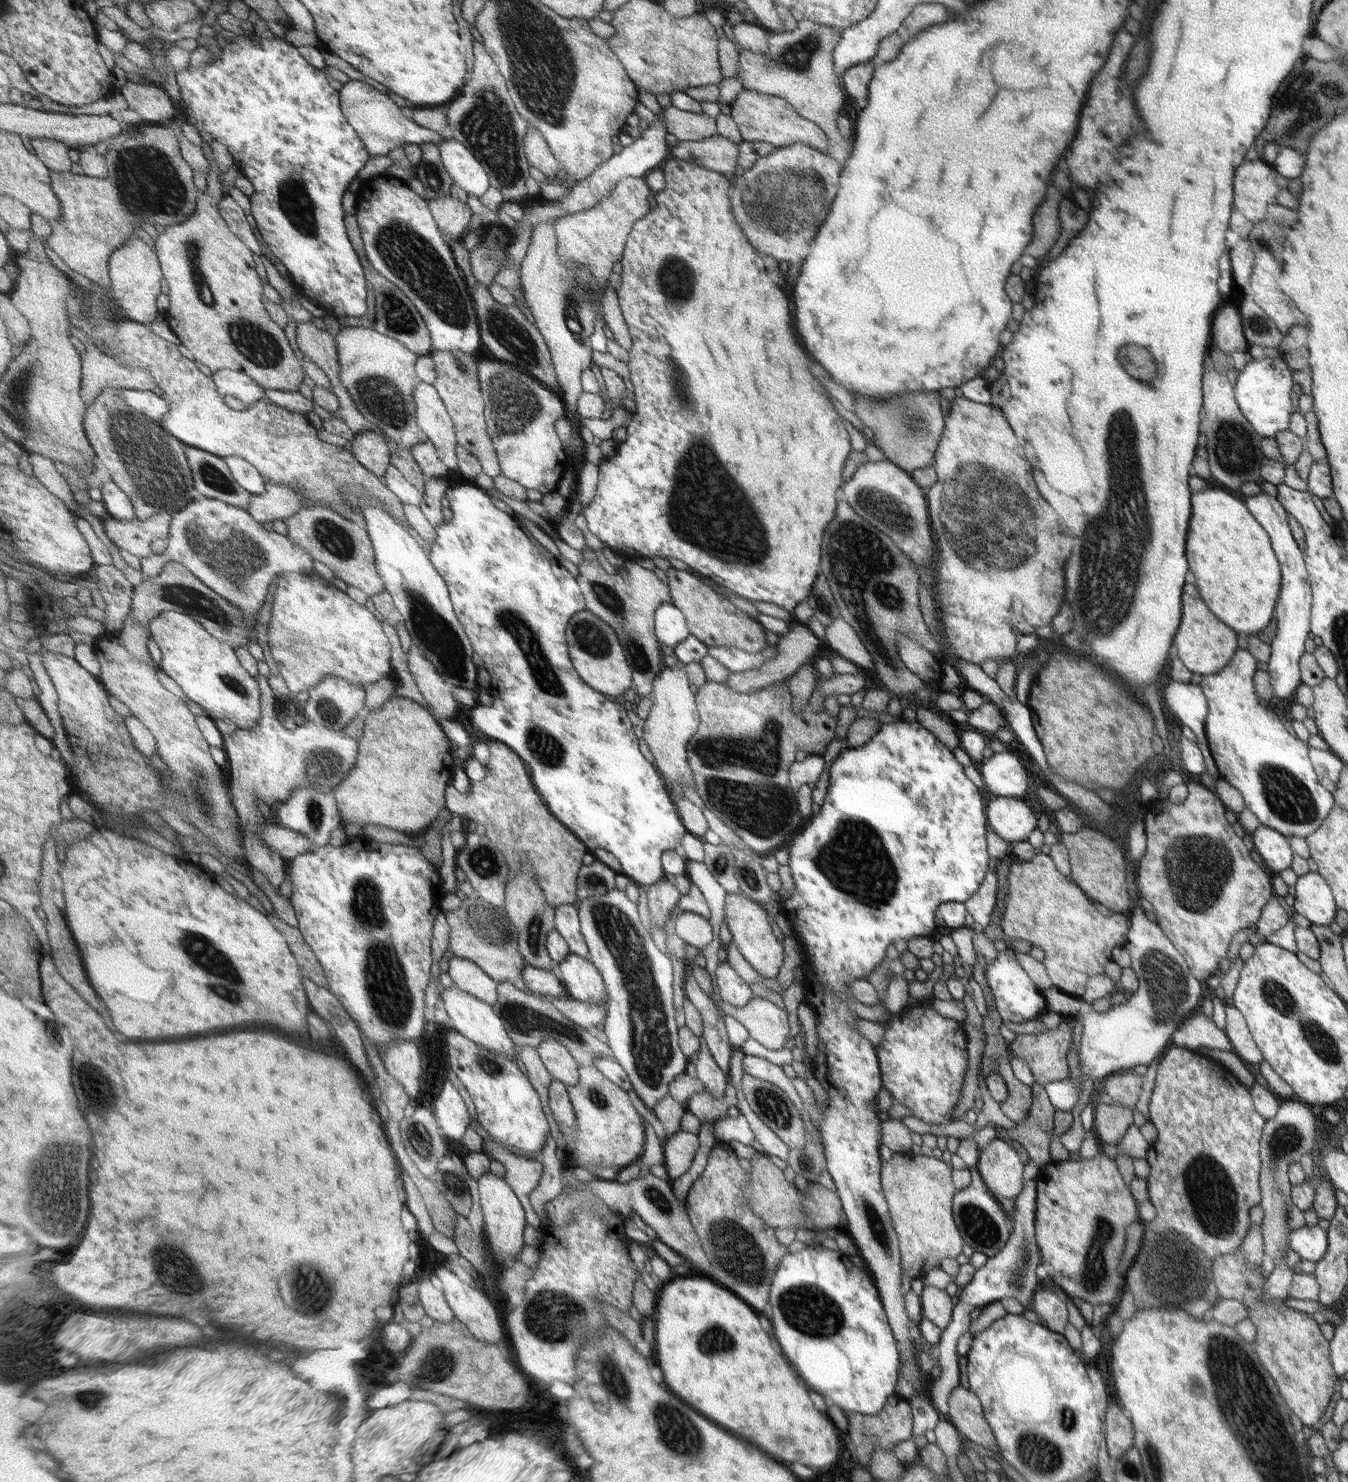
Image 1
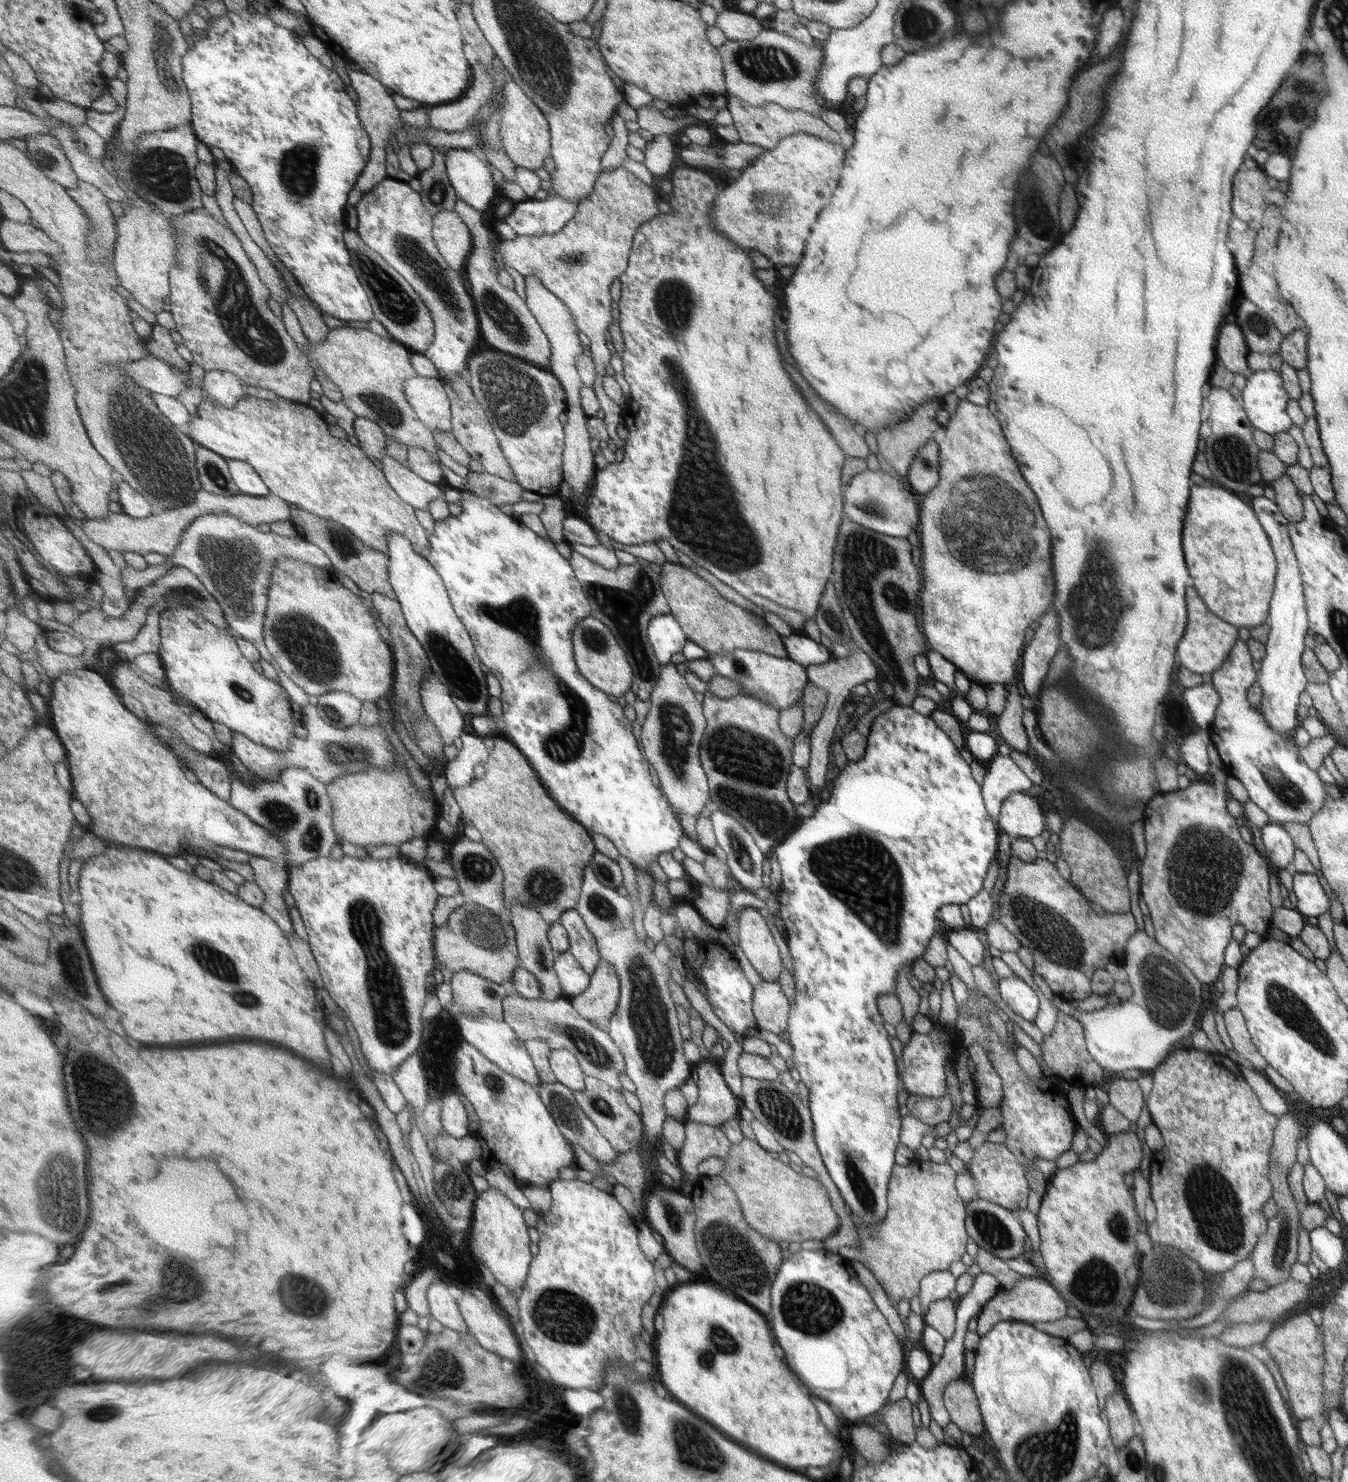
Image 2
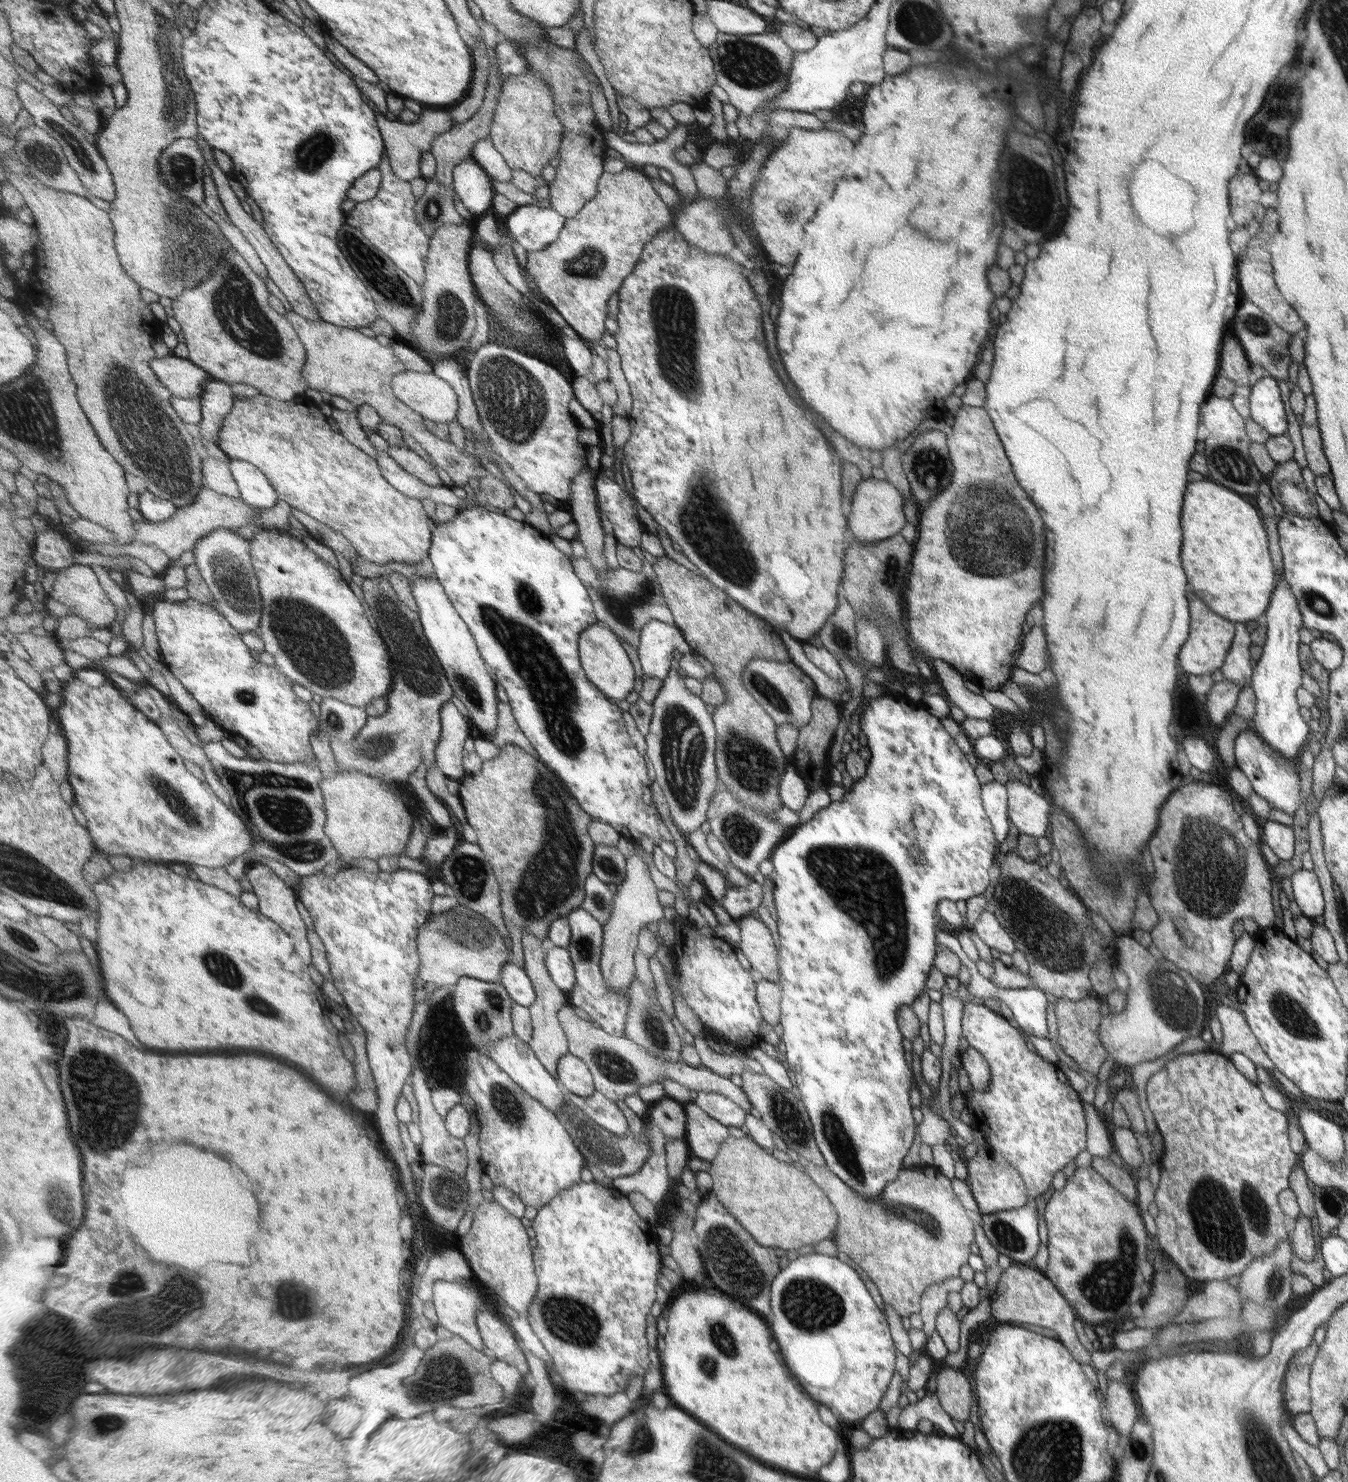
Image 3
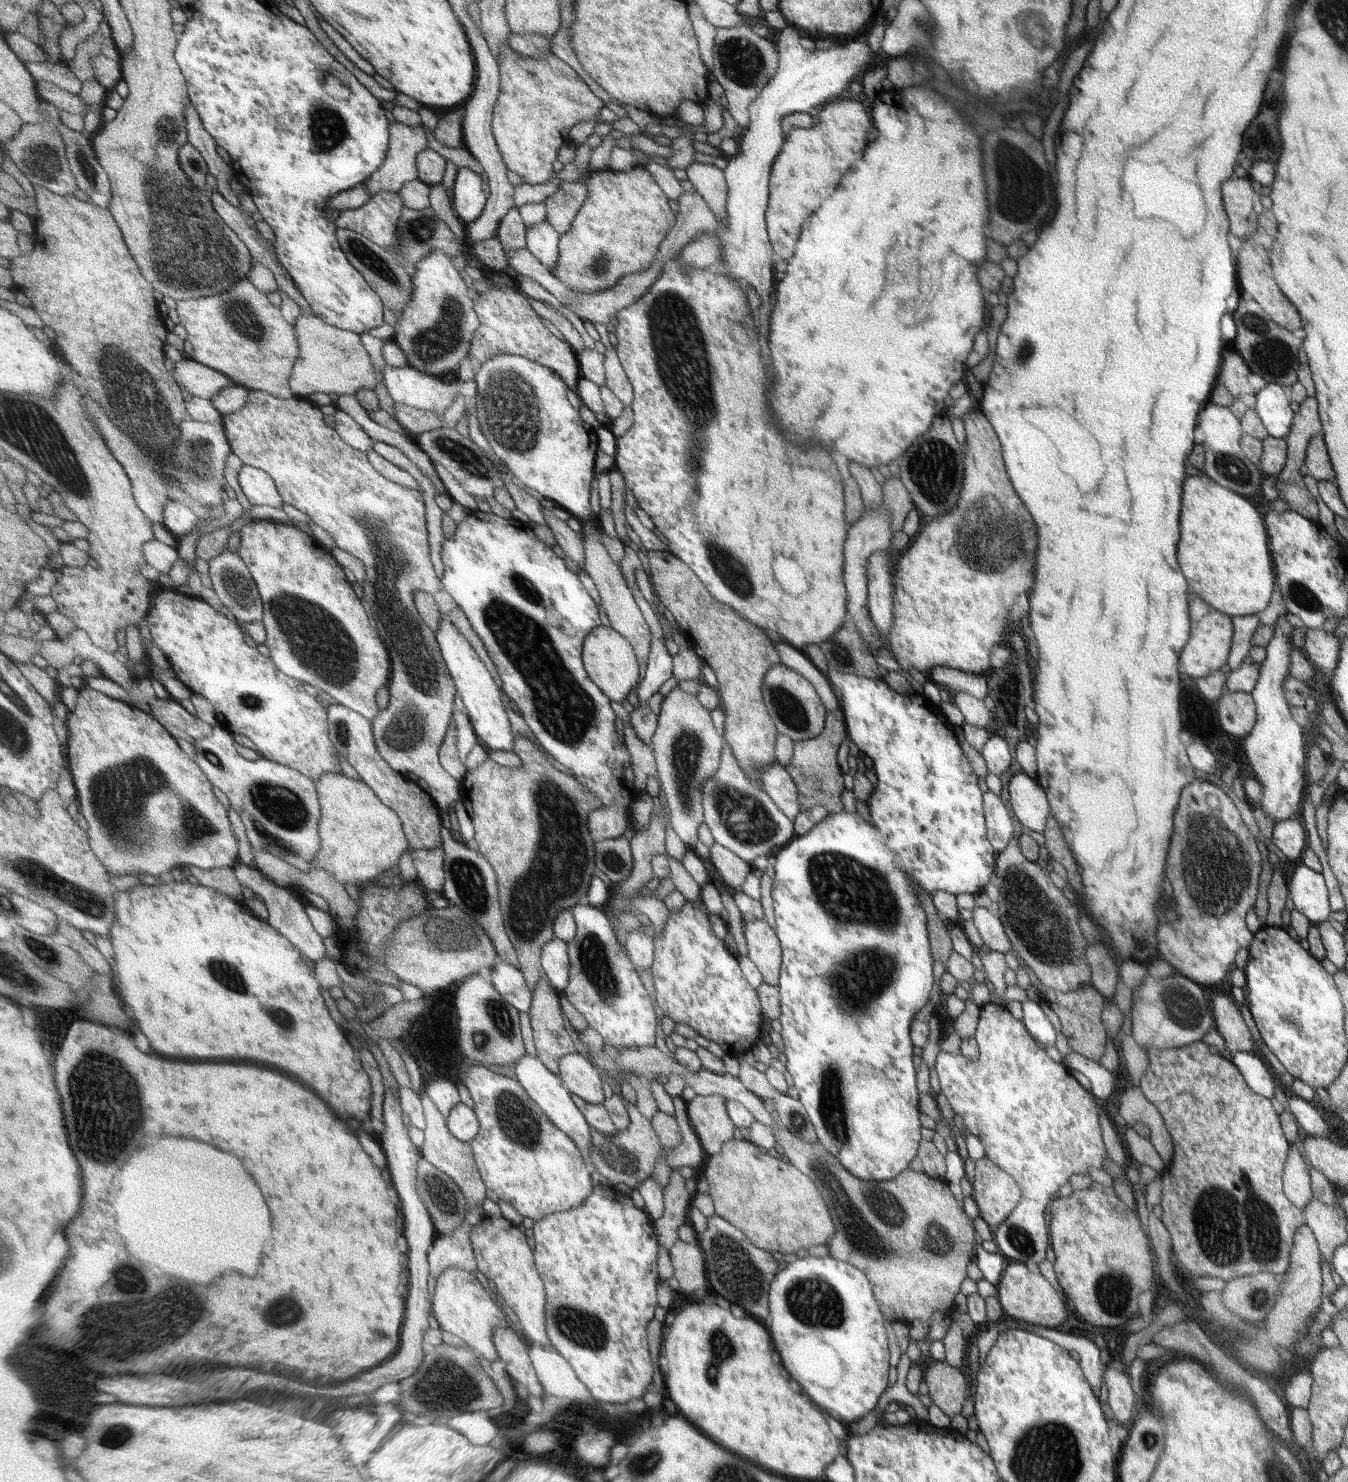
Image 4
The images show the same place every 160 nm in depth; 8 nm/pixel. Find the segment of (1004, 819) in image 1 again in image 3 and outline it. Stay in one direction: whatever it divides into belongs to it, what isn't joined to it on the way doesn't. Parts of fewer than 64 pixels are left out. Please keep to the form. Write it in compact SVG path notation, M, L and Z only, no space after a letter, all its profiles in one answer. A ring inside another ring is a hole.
M1009 781L1004 787L1009 822L1019 833L1035 839L1044 837L1049 804L1043 800L1043 796L1037 796L1029 786L1023 786L1019 781Z

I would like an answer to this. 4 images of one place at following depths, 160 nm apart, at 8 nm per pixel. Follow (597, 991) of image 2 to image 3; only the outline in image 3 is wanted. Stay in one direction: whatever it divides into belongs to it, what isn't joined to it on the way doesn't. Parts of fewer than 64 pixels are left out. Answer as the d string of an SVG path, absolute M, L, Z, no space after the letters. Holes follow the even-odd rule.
M633 853L628 858L628 872L625 882L619 886L615 895L614 911L610 921L604 927L604 945L602 948L602 973L606 985L611 991L623 991L635 978L635 955L639 948L639 934L649 922L659 922L663 918L663 906L657 896L659 888L655 886L647 862Z

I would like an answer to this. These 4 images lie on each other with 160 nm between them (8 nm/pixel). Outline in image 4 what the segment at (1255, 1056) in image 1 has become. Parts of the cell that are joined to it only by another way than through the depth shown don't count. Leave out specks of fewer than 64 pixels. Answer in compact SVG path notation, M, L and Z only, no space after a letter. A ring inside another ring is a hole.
M1216 996L1211 1000L1214 1011L1215 1030L1223 1038L1225 1050L1232 1057L1237 1052L1253 1052L1253 1040L1243 1024L1235 1004L1225 996Z

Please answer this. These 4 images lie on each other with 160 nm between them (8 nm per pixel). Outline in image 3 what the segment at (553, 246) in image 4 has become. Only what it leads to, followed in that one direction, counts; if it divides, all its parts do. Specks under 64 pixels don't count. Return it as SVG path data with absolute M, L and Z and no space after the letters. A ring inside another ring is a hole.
M536 205L517 206L503 218L502 225L508 226L511 234L527 251L540 251L552 245L566 225L566 216L553 206L539 208Z

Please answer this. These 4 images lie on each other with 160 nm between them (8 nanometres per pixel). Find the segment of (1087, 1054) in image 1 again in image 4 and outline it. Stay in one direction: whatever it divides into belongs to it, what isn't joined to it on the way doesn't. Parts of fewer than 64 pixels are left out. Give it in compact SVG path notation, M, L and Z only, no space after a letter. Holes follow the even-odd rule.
M1178 972L1159 979L1145 975L1140 984L1132 990L1132 1001L1128 1016L1131 1016L1130 1037L1139 1046L1150 1044L1153 1048L1181 1048L1201 1040L1201 1036L1211 1028L1211 1012L1201 994L1201 988L1195 986Z

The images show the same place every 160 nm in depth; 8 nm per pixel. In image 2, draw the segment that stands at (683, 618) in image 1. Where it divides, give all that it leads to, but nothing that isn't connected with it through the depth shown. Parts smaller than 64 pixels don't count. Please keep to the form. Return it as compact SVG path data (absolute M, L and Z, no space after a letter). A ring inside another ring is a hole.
M671 612L654 616L650 622L649 636L660 663L671 663L673 654L683 653L688 636L681 623Z

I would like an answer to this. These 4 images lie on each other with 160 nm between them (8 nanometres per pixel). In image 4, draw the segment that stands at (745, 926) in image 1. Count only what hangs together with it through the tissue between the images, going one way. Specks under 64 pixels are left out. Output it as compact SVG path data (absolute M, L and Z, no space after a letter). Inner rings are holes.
M748 918L746 921L748 956L759 967L762 981L777 986L777 976L781 972L782 949L773 930L763 924L763 920Z

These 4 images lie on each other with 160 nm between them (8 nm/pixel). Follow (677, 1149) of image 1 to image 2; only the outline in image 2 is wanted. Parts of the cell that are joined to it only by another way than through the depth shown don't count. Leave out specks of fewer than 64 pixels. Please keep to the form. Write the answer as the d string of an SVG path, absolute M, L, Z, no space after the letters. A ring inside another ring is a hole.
M685 1119L686 1139L683 1148L678 1151L678 1164L691 1182L700 1180L701 1162L709 1156L725 1159L730 1156L733 1147L730 1138L720 1127L709 1126Z

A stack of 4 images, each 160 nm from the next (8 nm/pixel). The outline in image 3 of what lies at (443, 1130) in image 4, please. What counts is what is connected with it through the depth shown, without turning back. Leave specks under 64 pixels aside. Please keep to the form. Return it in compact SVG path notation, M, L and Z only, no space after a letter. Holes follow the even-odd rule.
M415 1067L411 1077L411 1086L414 1091L418 1104L419 1128L423 1136L422 1143L419 1146L423 1163L436 1164L443 1168L448 1168L461 1176L465 1176L467 1168L469 1168L469 1160L467 1160L467 1146L462 1139L453 1136L446 1127L446 1119L444 1119L439 1111L433 1106L433 1098L431 1098L432 1088L427 1083L425 1072L421 1067Z

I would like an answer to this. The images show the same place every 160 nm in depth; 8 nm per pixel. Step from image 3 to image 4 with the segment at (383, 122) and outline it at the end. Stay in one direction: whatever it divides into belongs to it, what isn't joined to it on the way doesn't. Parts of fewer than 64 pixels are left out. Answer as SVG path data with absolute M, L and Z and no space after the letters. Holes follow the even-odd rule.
M398 121L390 124L390 149L386 162L367 181L372 196L381 191L400 191L406 182L419 178L416 158L428 148L428 130L433 134L433 130L425 124L418 127Z

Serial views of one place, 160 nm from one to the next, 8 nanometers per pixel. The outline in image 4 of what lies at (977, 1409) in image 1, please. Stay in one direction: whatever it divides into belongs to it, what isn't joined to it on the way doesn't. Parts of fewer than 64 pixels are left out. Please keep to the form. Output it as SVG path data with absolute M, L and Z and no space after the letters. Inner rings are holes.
M937 1361L924 1370L923 1381L928 1386L928 1397L941 1412L948 1417L961 1412L967 1382L959 1369Z

